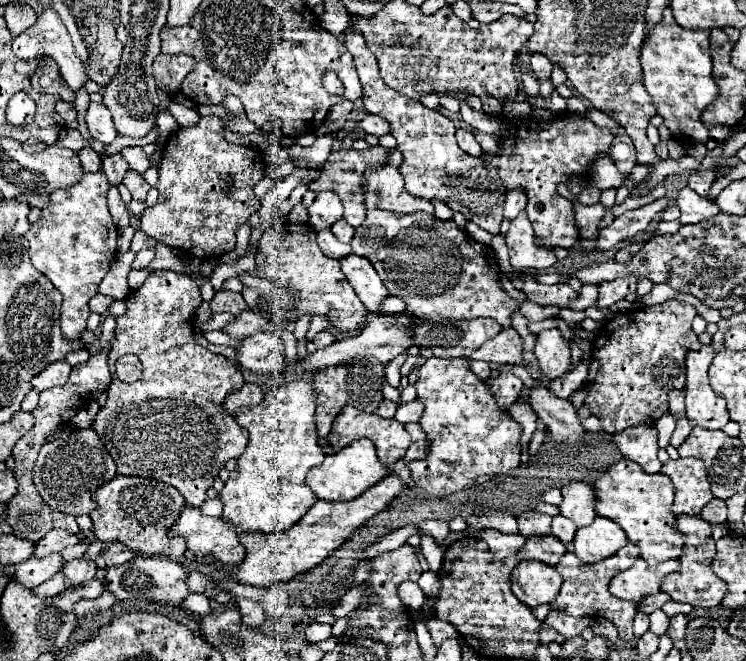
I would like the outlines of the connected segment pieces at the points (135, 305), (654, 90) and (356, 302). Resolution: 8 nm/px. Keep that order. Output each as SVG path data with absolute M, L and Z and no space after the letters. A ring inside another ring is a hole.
M172 270L152 272L142 288L128 292L126 312L116 318L116 340L108 356L108 366L112 370L108 400L94 420L94 430L114 456L120 476L150 476L162 480L178 488L190 506L204 504L206 490L214 484L218 470L228 460L238 458L248 444L248 432L224 410L226 396L240 390L244 384L242 372L238 374L238 368L228 358L194 342L194 314L200 304L202 296L198 284L188 274ZM124 354L134 354L142 362L142 376L132 384L118 380L114 372L114 362Z
M664 18L656 28L652 28L640 50L644 86L654 100L658 114L664 118L666 128L672 132L672 138L682 146L706 144L706 128L700 122L700 114L718 96L718 88L712 78L708 40L710 32L686 30L672 18Z
M280 224L269 227L260 236L258 250L266 256L266 262L262 268L250 270L250 274L272 280L272 282L282 282L292 292L298 292L298 298L294 302L294 308L298 310L298 314L326 316L328 322L334 328L338 328L342 334L354 332L366 324L368 310L364 308L354 288L348 284L346 276L342 274L340 262L324 256L316 240L301 225Z

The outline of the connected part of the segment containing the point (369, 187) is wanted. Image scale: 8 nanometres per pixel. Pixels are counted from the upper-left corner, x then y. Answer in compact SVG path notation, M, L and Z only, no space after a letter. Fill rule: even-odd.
M384 166L378 172L366 172L366 208L368 210L390 210L390 212L426 212L434 214L434 206L424 200L416 198L406 192L404 178L400 176L398 168Z

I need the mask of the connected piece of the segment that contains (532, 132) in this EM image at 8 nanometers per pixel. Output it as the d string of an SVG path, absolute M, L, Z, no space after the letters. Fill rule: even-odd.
M556 114L550 122L538 122L532 116L524 120L504 120L506 132L500 136L498 154L482 152L482 158L498 168L498 176L506 190L522 188L528 197L526 216L534 226L536 238L548 248L572 248L580 240L574 208L566 208L566 198L558 193L557 185L566 184L574 176L588 176L596 156L608 156L614 130L598 128L582 114Z

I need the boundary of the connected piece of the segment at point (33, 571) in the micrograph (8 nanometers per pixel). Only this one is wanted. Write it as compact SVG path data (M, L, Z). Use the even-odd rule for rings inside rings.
M50 554L46 558L30 558L22 564L16 564L14 580L20 582L24 588L32 590L42 582L50 580L56 572L60 572L60 564L62 564L60 554Z

